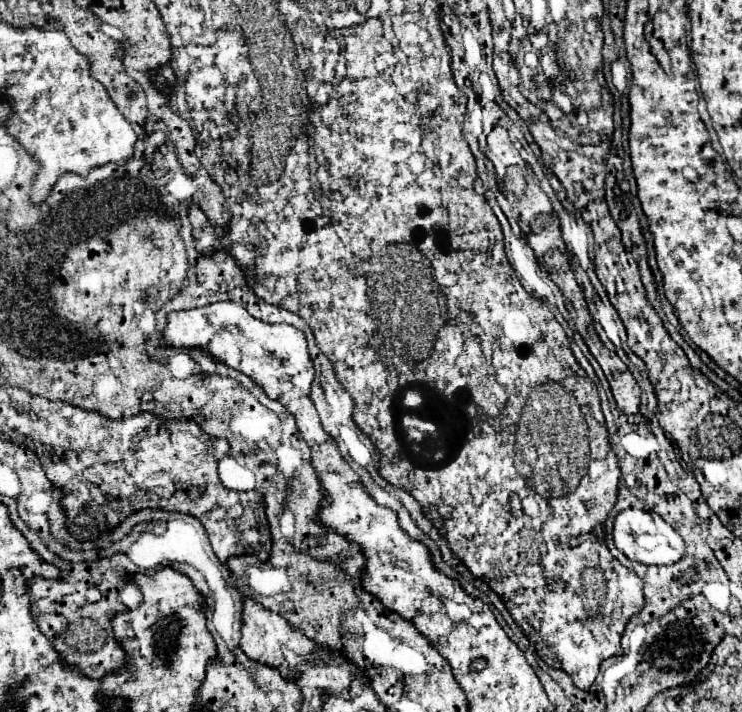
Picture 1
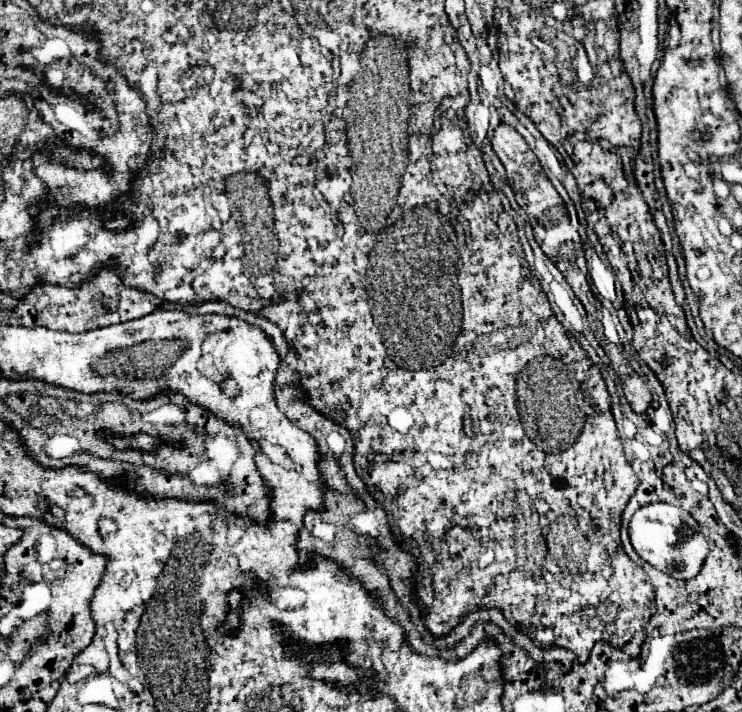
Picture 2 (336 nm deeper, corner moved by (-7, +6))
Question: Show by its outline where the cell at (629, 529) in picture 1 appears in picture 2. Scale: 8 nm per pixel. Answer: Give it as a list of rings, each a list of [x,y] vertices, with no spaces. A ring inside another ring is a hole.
[[[658,502],[638,508],[630,520],[628,532],[630,542],[642,560],[678,580],[694,578],[708,556],[708,542],[700,532],[698,522],[686,510],[672,504]]]

